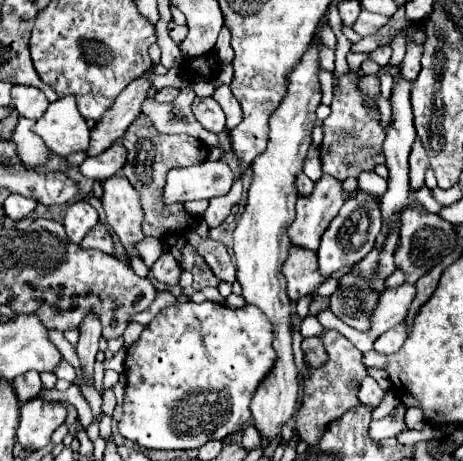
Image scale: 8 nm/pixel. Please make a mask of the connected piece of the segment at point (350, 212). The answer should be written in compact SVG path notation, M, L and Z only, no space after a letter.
M357 192L351 198L347 198L341 212L329 224L329 228L325 230L325 234L321 238L321 246L317 250L319 272L329 278L333 272L337 272L345 266L353 266L359 260L363 260L363 256L367 256L367 252L373 250L375 236L379 234L379 230L381 230L379 200L375 196L367 196L365 192Z

